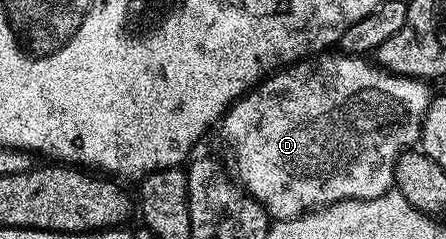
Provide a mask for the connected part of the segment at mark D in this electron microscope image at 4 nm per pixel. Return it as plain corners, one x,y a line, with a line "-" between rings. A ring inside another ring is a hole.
321,52
315,56
309,56
292,65
283,67
265,77
263,81
252,87
236,102
229,106
223,118
218,123
218,131
228,141
232,149
232,162
236,165
235,177
239,185
264,205
264,211
269,219
287,220
297,218
300,214
307,214
313,210
319,210
322,206
332,206
336,202
346,200
370,200
377,198
393,189
396,180
396,161
406,150
413,149
419,143
420,129
424,123
424,113
428,111
430,93
429,83
419,78
407,78
392,74
377,66
375,61
364,56
345,54
343,52

